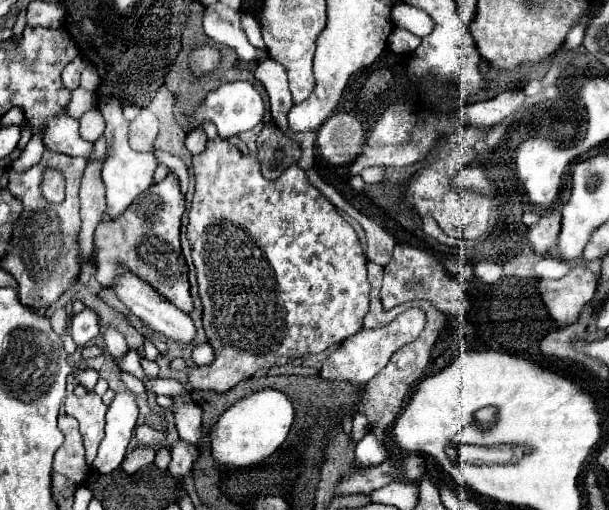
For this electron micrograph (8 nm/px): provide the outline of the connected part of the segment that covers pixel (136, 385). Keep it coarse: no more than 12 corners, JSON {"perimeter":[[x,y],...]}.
{"perimeter":[[121,371],[120,378],[126,388],[143,394],[142,381],[128,372]]}

